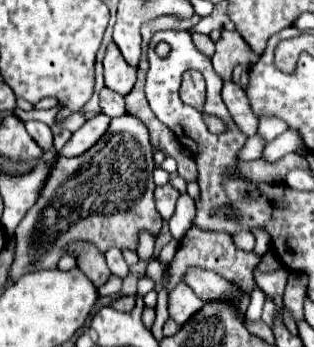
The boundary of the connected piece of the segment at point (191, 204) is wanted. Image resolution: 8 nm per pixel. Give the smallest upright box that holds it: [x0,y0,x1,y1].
[169,193,195,241]

